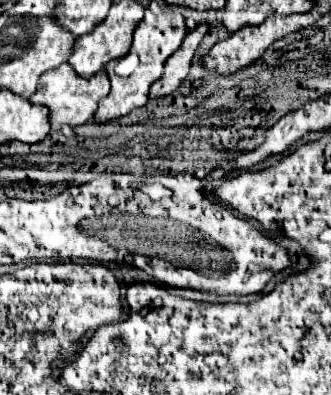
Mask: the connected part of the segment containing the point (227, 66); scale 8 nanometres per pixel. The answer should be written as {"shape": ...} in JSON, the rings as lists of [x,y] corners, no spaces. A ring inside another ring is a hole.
{"shape":[[[266,19],[258,27],[244,27],[242,31],[232,33],[228,39],[216,43],[204,59],[204,65],[210,69],[216,67],[218,73],[228,75],[240,67],[250,65],[272,45],[272,41],[292,33],[292,29],[276,29],[276,19]]]}

